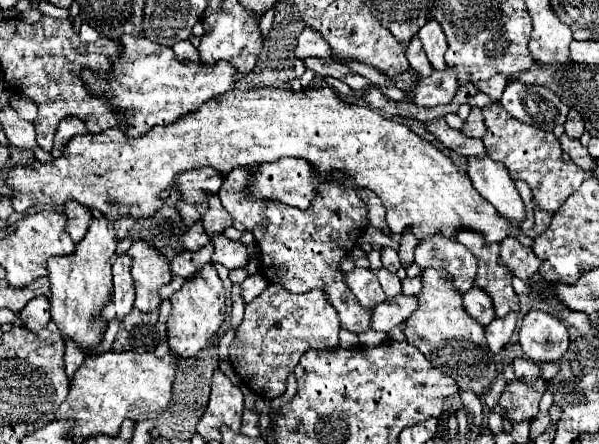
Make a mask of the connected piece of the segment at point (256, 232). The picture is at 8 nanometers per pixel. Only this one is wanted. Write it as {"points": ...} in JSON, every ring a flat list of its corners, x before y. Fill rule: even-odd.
{"points":[[243,168,229,172,221,184,219,198,229,216,239,220,255,236,255,244,259,246,259,274,267,282,279,284,293,294,313,288,325,290,329,302,339,314,341,328,355,334,369,330,371,310,359,306,357,298,353,298,353,292,343,282,345,274,337,266,339,260,355,248,359,236,367,228,365,202,361,202,357,194,349,194,349,190,341,190,339,186,323,186,309,210,299,210,273,200,253,200,243,194,243,174]]}

